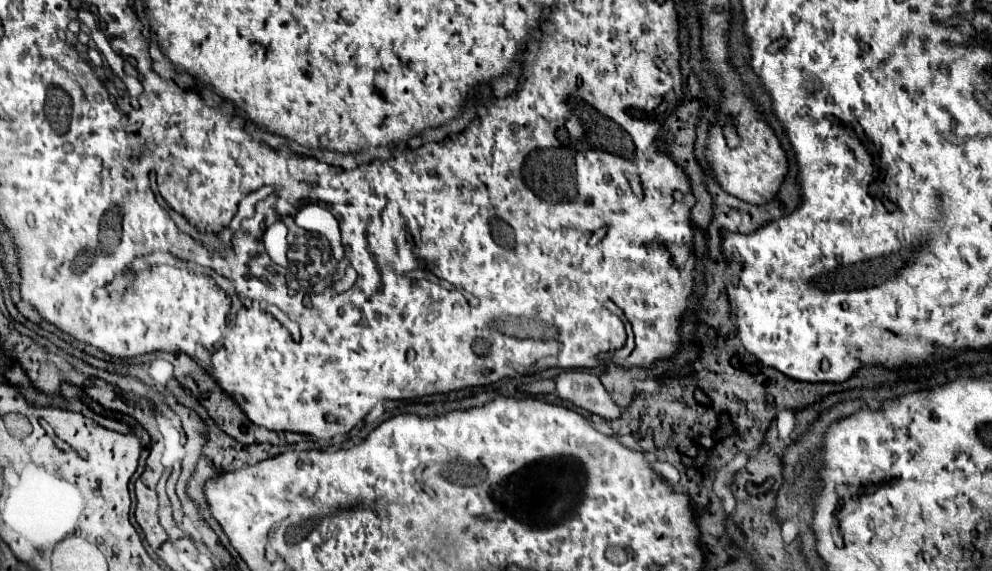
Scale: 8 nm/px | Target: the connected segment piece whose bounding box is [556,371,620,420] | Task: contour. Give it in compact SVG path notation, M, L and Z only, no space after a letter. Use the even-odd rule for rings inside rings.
M562 371L556 377L556 393L578 405L578 408L592 411L605 419L616 419L620 413L600 379L584 371Z

